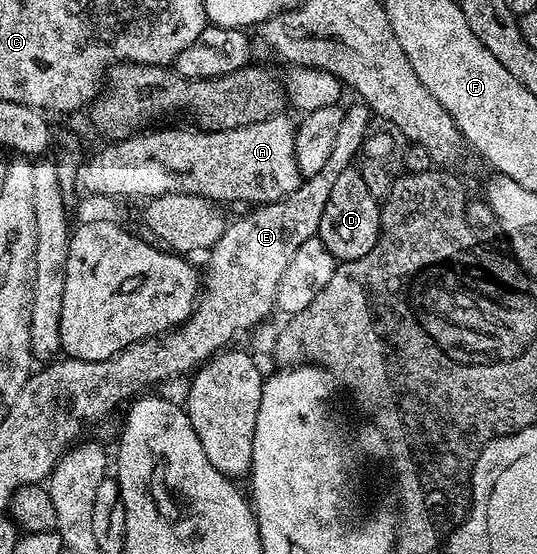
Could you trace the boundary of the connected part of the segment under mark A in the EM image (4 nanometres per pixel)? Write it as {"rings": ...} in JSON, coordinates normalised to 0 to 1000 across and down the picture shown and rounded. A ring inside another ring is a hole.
{"rings":[[[521,206],[508,213],[493,213],[493,220],[471,220],[454,231],[428,231],[417,238],[397,238],[391,235],[361,235],[354,238],[348,231],[315,231],[300,238],[272,236],[268,242],[238,245],[236,251],[220,256],[201,258],[201,267],[192,267],[186,274],[177,274],[169,283],[156,287],[147,298],[147,339],[162,345],[169,354],[266,354],[279,357],[285,354],[305,354],[307,350],[359,350],[361,354],[380,354],[384,361],[417,365],[415,361],[439,361],[445,368],[464,368],[460,372],[497,370],[514,361],[527,361],[546,350],[561,330],[553,285],[549,283],[549,233],[551,218],[540,217],[534,206]]]}

